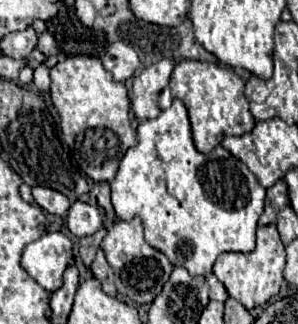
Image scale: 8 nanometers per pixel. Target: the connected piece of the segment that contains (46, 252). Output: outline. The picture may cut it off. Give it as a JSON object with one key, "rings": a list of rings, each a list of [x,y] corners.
{"rings":[[[49,232],[25,246],[21,262],[35,282],[55,292],[63,286],[63,274],[73,264],[73,242],[63,232]]]}

